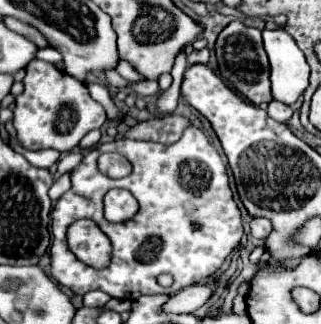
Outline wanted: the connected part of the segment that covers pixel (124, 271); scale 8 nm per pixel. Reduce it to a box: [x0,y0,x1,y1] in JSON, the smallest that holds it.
[49,127,243,301]

